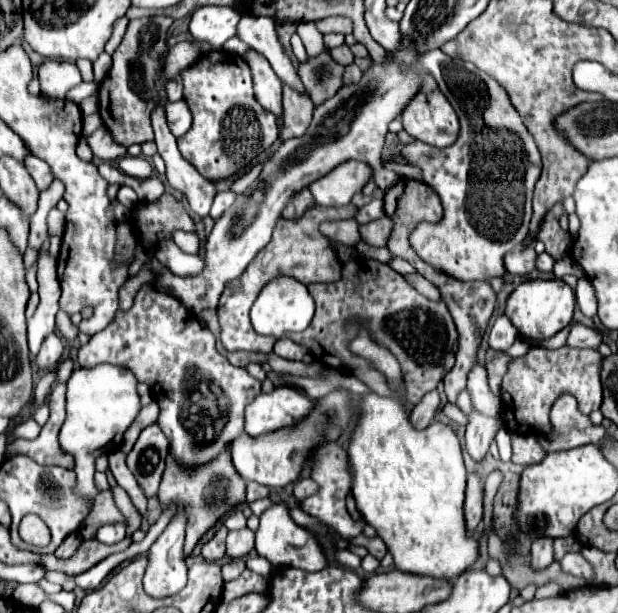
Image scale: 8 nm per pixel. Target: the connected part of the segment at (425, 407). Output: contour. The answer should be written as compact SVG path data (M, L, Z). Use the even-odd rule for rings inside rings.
M430 391L430 393L412 409L412 413L410 413L410 423L412 423L416 429L426 429L426 425L432 423L438 405L440 405L438 391Z

